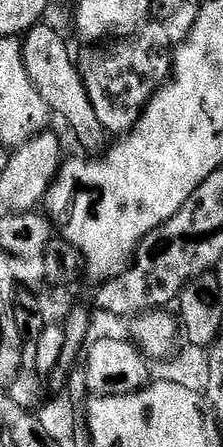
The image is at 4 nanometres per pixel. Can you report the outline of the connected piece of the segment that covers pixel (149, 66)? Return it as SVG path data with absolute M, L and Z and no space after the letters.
M146 23L136 38L126 39L129 40L126 44L85 46L81 53L76 53L75 59L83 78L83 86L87 86L87 94L99 122L111 136L132 132L154 93L172 77L171 34L165 29L168 27L164 23L153 23Z

